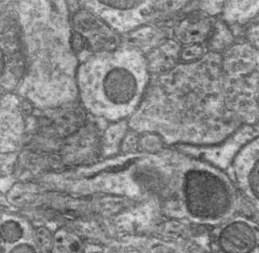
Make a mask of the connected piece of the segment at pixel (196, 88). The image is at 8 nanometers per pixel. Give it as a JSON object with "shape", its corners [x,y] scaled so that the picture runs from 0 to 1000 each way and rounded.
{"shape":[[[795,202],[757,241],[691,241],[664,273],[579,292],[556,375],[521,439],[490,466],[494,510],[544,534],[587,522],[622,538],[641,581],[710,565],[737,573],[830,573],[900,530],[938,486],[869,411],[853,348],[857,206]]]}

